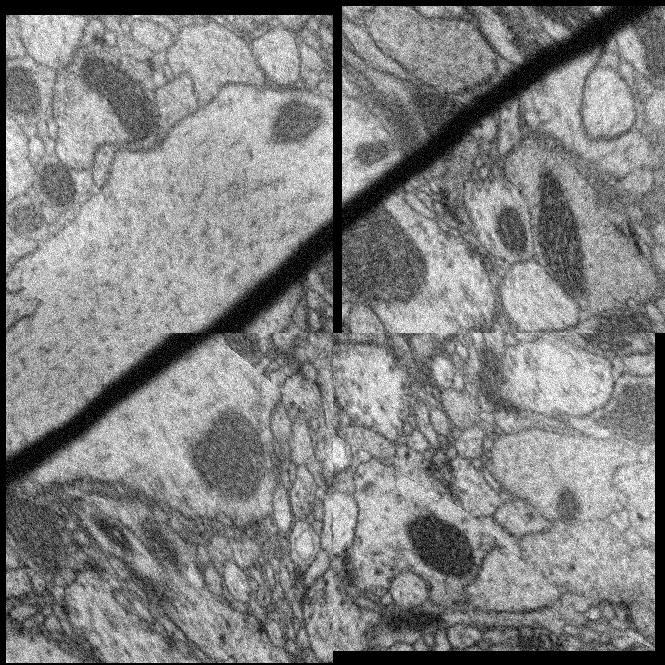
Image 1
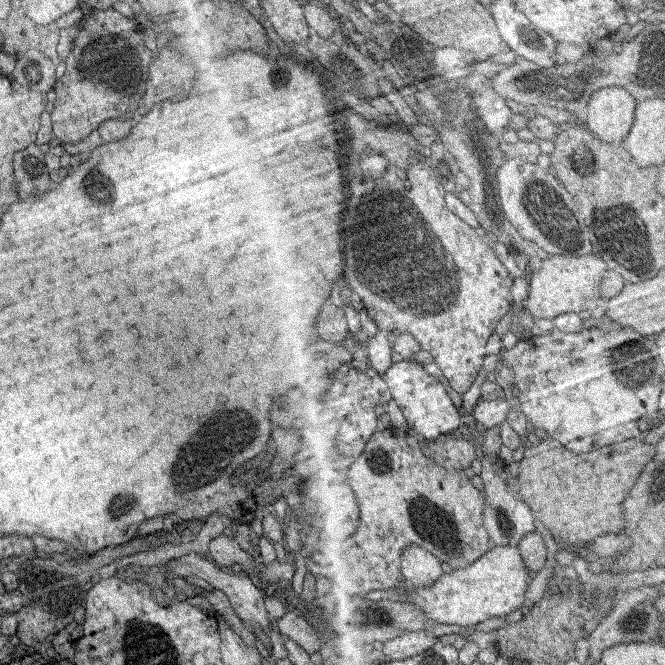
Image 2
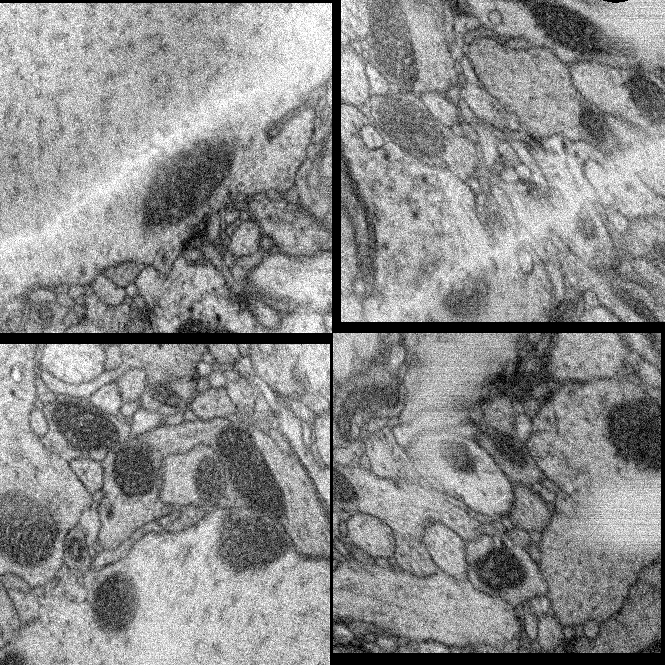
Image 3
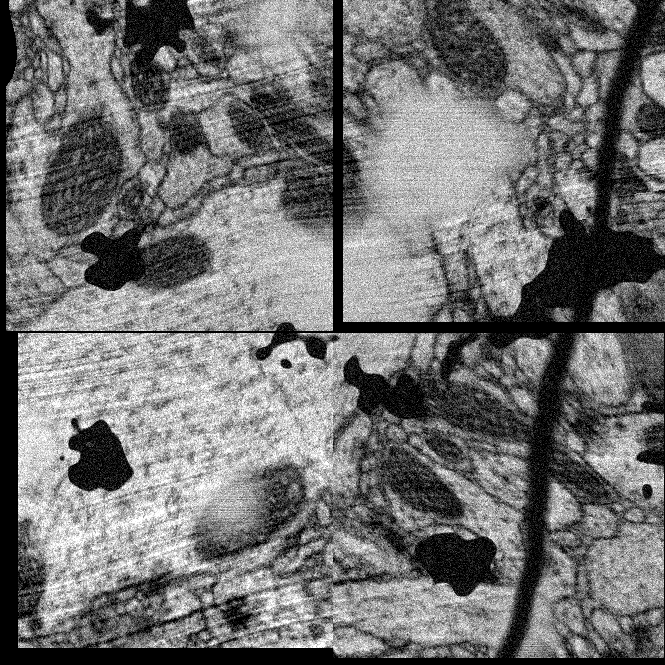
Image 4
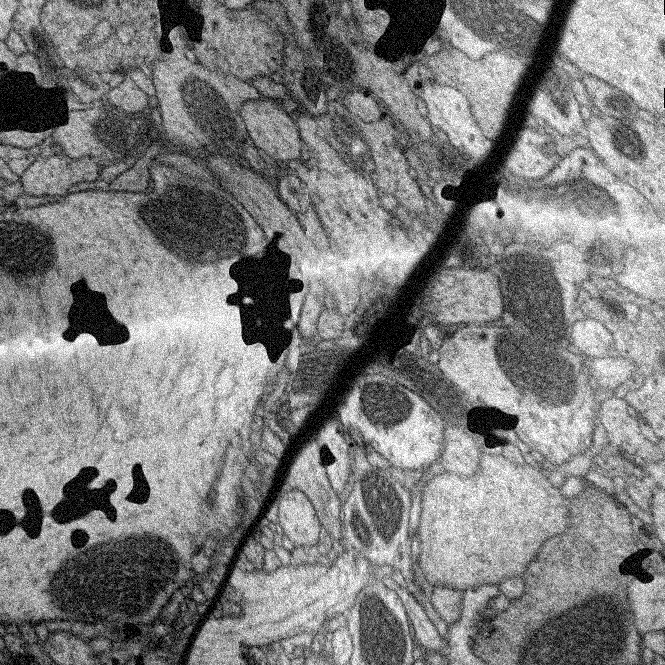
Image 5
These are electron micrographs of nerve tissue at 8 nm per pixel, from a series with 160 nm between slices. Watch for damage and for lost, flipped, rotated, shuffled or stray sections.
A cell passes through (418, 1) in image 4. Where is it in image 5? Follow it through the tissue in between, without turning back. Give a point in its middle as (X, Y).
(245, 43)

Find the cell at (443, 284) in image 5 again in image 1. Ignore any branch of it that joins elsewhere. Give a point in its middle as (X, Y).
(537, 298)

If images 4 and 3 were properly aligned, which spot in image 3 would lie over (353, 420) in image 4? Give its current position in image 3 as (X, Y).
(295, 97)

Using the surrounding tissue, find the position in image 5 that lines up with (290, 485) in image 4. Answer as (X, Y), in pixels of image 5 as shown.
(173, 550)

